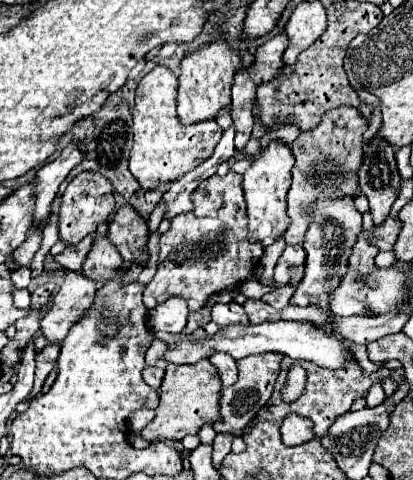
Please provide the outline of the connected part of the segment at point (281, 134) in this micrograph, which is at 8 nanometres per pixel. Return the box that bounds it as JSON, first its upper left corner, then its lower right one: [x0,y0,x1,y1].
[259,125,299,149]

